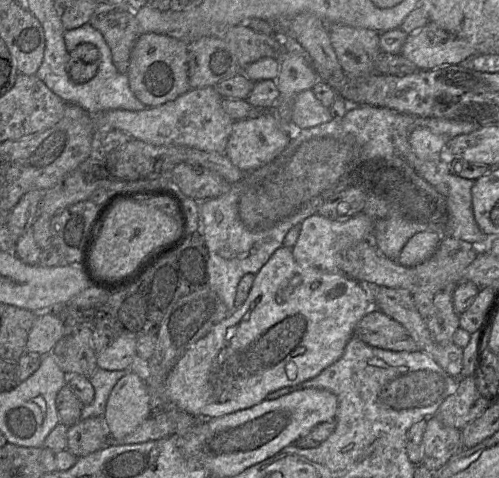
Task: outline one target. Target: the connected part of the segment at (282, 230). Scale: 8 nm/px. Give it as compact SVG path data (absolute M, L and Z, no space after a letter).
M352 105L341 119L332 119L328 123L294 131L290 134L288 146L273 161L252 172L245 172L245 176L231 184L229 191L223 195L200 202L201 232L209 253L208 287L223 300L230 312L235 310L237 286L241 278L250 273L256 275L272 254L283 247L284 238L293 226L317 214L324 202L354 185L356 170L361 164L373 158L391 157L396 154L393 144L394 131L410 134L417 127L425 127L434 134L452 138L471 133L481 126L464 121L414 117L386 108Z

